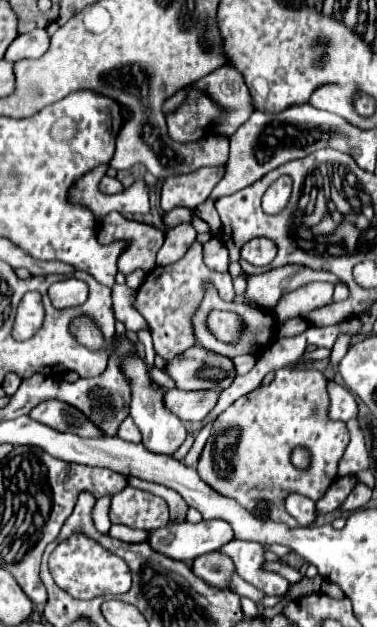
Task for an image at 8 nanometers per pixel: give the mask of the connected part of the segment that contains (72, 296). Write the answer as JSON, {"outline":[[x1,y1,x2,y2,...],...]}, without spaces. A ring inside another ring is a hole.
{"outline":[[65,279,65,281,53,283,47,293,55,307,65,309,65,307,75,307,85,303,85,289,87,285,81,283,79,279]]}

